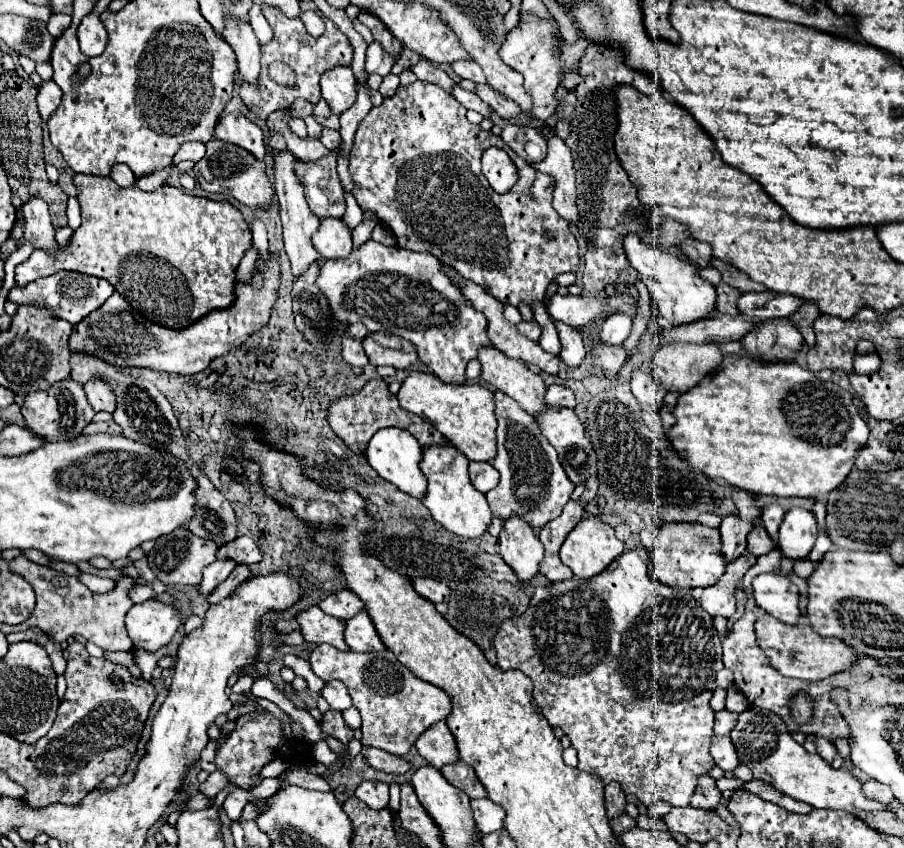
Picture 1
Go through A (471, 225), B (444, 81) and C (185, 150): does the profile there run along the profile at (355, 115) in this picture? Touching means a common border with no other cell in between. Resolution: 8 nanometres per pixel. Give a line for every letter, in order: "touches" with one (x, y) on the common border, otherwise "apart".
A: touches (357, 128)
B: apart
C: apart

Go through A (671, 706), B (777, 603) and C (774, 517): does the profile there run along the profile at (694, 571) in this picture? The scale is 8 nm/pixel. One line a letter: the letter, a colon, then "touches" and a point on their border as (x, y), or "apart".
A: touches (662, 583)
B: apart
C: apart

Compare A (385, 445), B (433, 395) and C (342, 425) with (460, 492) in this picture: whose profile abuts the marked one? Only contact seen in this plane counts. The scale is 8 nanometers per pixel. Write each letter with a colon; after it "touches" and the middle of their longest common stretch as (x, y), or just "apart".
A: touches (423, 473)
B: touches (459, 449)
C: touches (434, 444)

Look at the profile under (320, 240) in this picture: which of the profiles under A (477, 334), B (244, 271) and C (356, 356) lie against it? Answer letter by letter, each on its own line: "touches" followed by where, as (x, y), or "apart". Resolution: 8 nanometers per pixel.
A: touches (338, 258)
B: apart
C: apart

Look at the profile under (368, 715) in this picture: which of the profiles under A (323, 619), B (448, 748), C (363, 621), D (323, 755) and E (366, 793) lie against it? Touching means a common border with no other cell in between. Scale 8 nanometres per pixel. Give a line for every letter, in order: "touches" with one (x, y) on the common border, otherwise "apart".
A: touches (333, 646)
B: touches (427, 728)
C: touches (366, 651)
D: apart
E: apart

